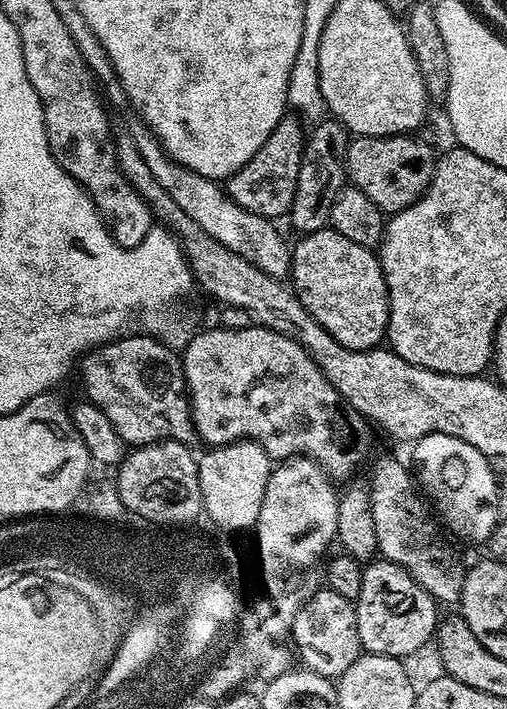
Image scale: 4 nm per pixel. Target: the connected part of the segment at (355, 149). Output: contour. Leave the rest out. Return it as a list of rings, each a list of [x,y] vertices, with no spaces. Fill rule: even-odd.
[[[416,134],[358,136],[347,141],[347,151],[343,157],[347,179],[358,190],[362,190],[362,194],[366,194],[366,198],[370,198],[370,202],[374,202],[374,206],[378,206],[385,214],[395,214],[401,212],[403,208],[409,208],[430,186],[438,156],[437,153],[432,153],[432,148],[426,141],[419,140],[418,137]]]

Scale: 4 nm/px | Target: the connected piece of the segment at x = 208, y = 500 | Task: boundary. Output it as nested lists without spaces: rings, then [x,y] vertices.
[[[236,440],[232,444],[218,444],[199,457],[201,498],[203,511],[220,528],[240,532],[243,528],[255,529],[256,519],[262,510],[266,482],[270,478],[274,461],[253,440]]]

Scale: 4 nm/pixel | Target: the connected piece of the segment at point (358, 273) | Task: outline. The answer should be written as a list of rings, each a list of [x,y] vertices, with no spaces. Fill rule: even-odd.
[[[330,226],[301,235],[299,239],[291,249],[290,273],[290,287],[296,293],[298,302],[302,302],[318,326],[322,326],[342,346],[350,350],[377,347],[388,331],[388,287],[384,281],[379,255],[371,248],[358,246],[358,242],[350,242],[350,238],[338,234]]]

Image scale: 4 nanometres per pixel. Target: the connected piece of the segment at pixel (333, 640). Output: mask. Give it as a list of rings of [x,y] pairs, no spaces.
[[[330,587],[321,588],[321,592],[312,592],[298,610],[290,640],[296,643],[296,648],[300,651],[300,660],[304,663],[301,665],[307,671],[329,678],[339,678],[343,672],[350,670],[350,666],[354,666],[354,662],[362,654],[358,638],[356,605]]]

